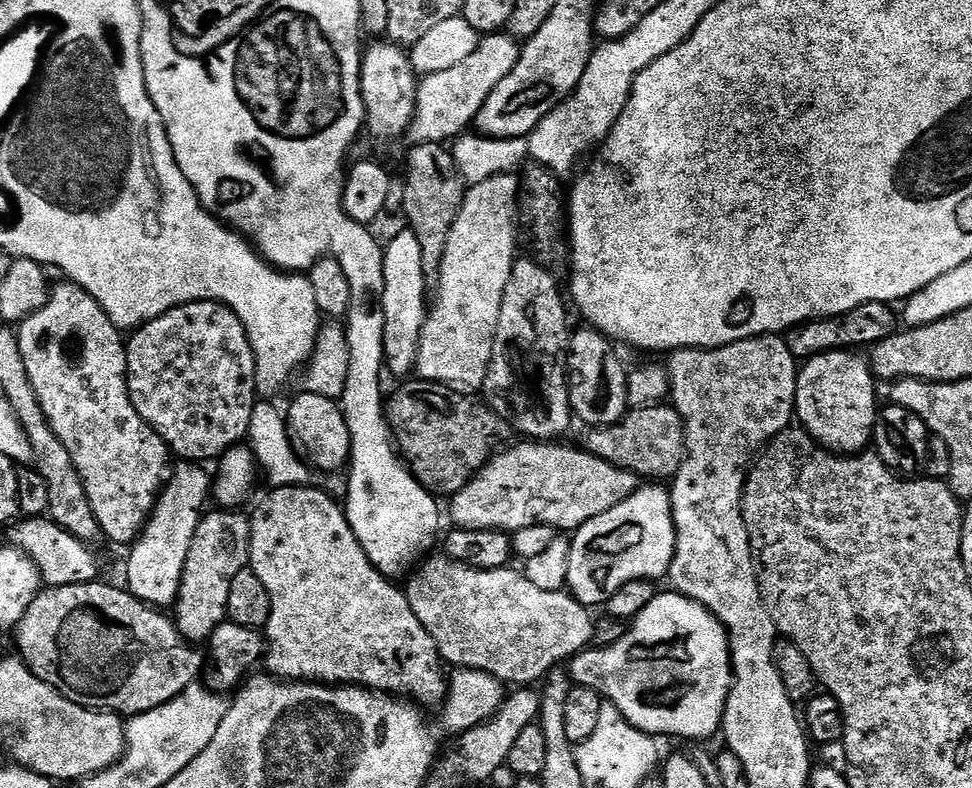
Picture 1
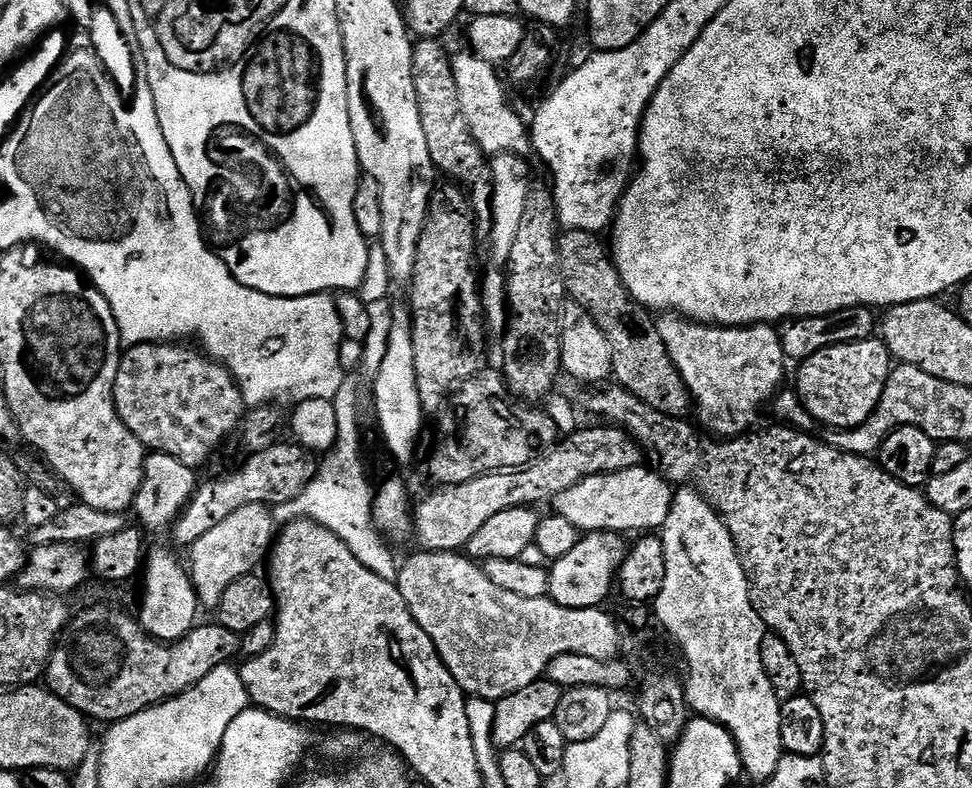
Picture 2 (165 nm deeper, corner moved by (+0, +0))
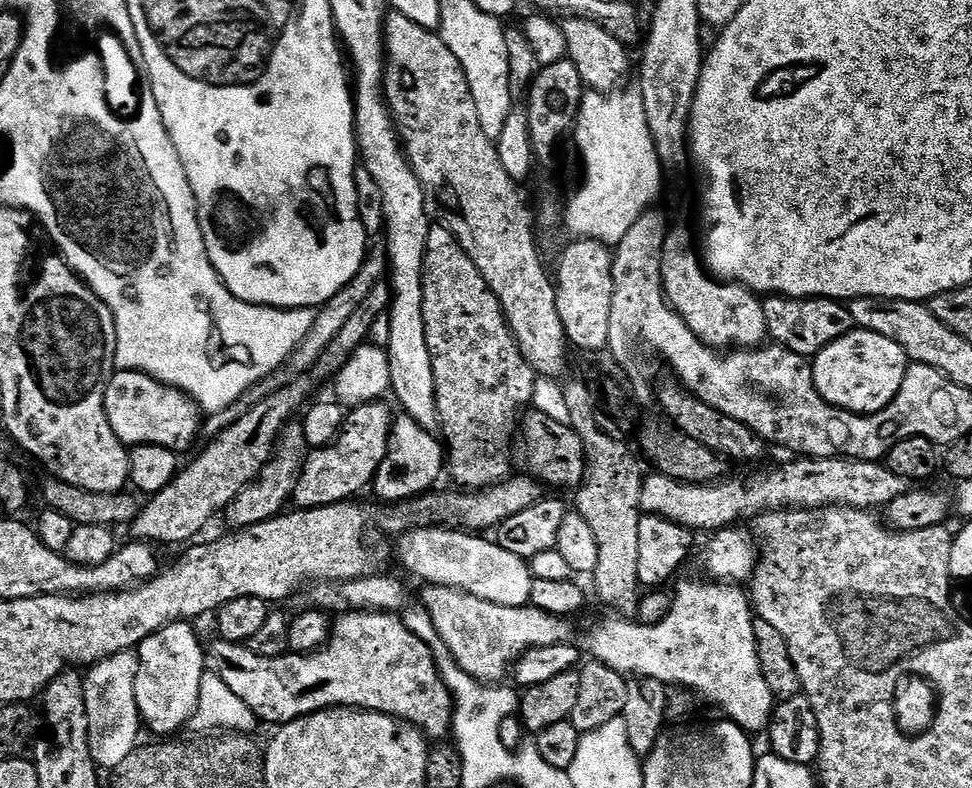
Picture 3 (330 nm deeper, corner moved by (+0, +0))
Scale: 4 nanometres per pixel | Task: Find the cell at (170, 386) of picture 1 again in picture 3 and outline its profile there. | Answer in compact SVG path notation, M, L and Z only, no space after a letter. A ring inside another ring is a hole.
M116 370L104 385L104 413L110 430L125 446L153 444L183 454L202 432L202 413L190 397L144 372Z

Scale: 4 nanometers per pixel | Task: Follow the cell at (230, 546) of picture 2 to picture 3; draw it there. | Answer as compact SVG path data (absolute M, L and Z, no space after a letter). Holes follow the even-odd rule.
M289 422L285 424L284 429L280 431L276 451L268 465L258 473L252 483L241 490L238 498L234 498L224 509L222 516L223 519L228 519L227 527L229 529L239 530L254 526L258 522L266 522L271 516L281 515L289 507L296 491L296 483L300 477L308 447L303 423Z

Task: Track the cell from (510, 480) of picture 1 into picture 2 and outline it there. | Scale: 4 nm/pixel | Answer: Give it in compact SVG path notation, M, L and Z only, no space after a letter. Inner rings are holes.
M648 466L598 474L562 490L554 497L555 515L574 522L581 533L614 532L617 534L652 534L663 529L672 509L673 485Z

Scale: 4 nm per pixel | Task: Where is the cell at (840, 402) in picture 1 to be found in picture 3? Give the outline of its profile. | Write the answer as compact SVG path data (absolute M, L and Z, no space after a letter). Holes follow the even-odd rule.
M853 330L830 342L830 346L811 361L812 381L818 394L835 408L871 414L882 411L898 394L909 363L898 342L890 342L890 338L882 338L882 334Z

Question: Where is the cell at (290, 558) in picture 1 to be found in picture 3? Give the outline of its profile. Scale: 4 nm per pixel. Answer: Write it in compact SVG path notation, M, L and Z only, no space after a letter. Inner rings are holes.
M344 610L339 613L340 616L336 622L331 625L331 636L327 644L323 648L307 654L285 654L283 656L259 656L254 654L244 644L232 644L229 640L219 638L213 639L212 645L207 645L204 652L204 667L209 673L216 675L222 680L253 711L257 721L264 720L271 726L279 726L289 724L292 720L298 719L300 716L309 716L315 712L321 712L327 708L365 708L371 712L381 712L387 716L397 716L399 720L406 721L407 724L413 724L415 728L419 728L425 737L432 742L440 742L451 733L452 730L452 695L448 693L448 687L442 682L440 672L436 668L436 663L432 657L432 651L411 632L403 619L399 615L391 612L369 612L367 610Z

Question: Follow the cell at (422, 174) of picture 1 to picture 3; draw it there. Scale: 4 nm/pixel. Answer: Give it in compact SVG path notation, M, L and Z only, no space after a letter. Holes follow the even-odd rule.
M443 226L429 227L428 237L426 238L424 277L422 278L422 322L424 323L426 346L430 350L430 366L434 368L436 409L440 419L438 428L439 431L444 431L442 440L447 448L446 468L447 471L452 471L452 480L456 483L453 485L459 486L464 490L479 490L481 488L489 488L491 484L501 484L504 480L509 479L514 472L514 469L512 469L512 436L514 440L518 432L518 417L533 403L532 395L535 390L537 374L528 365L526 358L522 358L522 354L518 350L518 342L514 338L510 326L504 321L502 306L498 302L498 298L494 298L486 278L482 278L478 266L474 266L474 262L468 257L464 247L456 240L456 235L449 228Z

